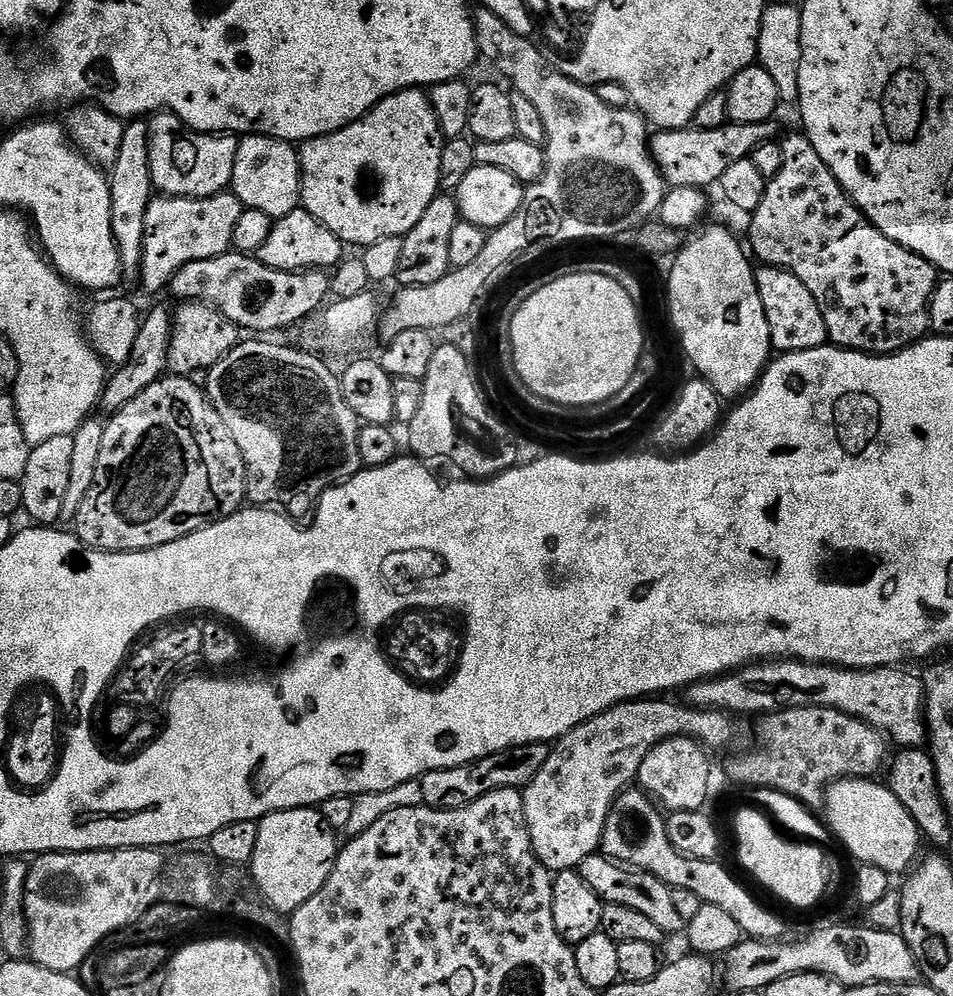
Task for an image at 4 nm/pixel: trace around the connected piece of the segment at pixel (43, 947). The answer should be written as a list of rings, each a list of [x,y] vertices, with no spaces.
[[[114,848],[102,852],[45,852],[30,864],[25,884],[24,912],[28,920],[31,959],[55,972],[75,973],[76,967],[107,938],[111,932],[127,929],[145,907],[144,899],[156,884],[166,860],[155,848]]]

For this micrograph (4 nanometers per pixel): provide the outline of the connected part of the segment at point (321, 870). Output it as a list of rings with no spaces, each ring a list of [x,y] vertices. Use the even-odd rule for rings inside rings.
[[[315,807],[271,812],[259,821],[250,875],[275,912],[294,913],[302,902],[310,902],[310,898],[322,890],[336,861],[338,843],[335,839],[337,837]]]

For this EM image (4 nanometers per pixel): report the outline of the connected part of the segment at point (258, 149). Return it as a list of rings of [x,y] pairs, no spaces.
[[[248,134],[240,140],[238,154],[234,158],[234,174],[230,191],[244,203],[245,208],[262,210],[272,221],[282,219],[294,209],[301,207],[300,203],[300,158],[297,149],[287,140],[275,140],[269,136]]]

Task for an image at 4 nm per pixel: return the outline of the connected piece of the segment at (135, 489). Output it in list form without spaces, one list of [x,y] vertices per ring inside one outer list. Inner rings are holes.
[[[165,375],[150,386],[146,386],[146,390],[142,390],[142,394],[134,398],[134,402],[122,406],[122,410],[111,413],[104,426],[102,446],[98,450],[98,470],[94,470],[94,486],[90,486],[90,494],[86,494],[82,506],[74,517],[75,535],[79,536],[87,548],[96,548],[100,552],[145,552],[151,548],[166,546],[170,542],[178,542],[200,528],[205,528],[207,524],[215,524],[216,521],[225,520],[227,516],[240,511],[246,500],[248,475],[244,459],[238,450],[238,442],[234,442],[230,430],[226,430],[226,422],[222,422],[218,410],[214,410],[214,406],[208,401],[207,391],[201,385],[199,388],[194,381],[195,379],[187,376]]]

